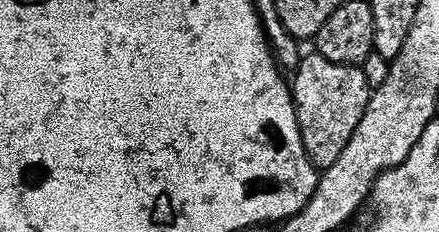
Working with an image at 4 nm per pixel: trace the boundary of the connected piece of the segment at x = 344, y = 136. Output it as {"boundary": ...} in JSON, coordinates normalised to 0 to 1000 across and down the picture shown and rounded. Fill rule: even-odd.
{"boundary":[[[715,220],[692,224],[683,241],[667,315],[672,336],[665,328],[658,362],[686,616],[695,634],[695,668],[704,668],[720,728],[733,737],[763,698],[786,616],[795,616],[795,582],[813,565],[813,530],[822,530],[822,496],[831,496],[847,384],[841,358],[831,358],[820,284],[759,272]]]}

